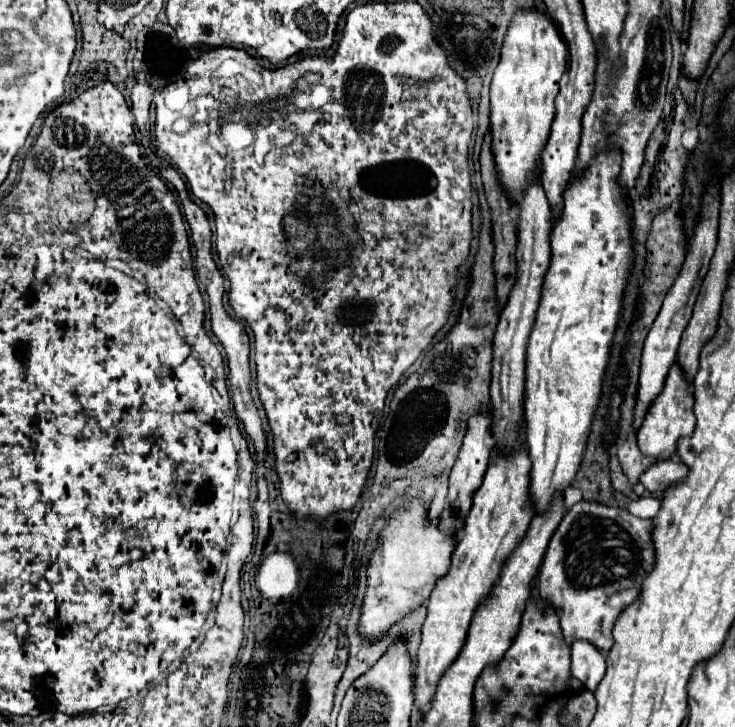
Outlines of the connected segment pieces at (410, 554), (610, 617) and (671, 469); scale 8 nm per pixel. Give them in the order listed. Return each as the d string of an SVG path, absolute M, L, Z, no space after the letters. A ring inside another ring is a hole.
M408 497L396 515L388 521L380 547L372 553L368 567L368 585L360 617L360 635L368 641L380 639L396 621L404 617L410 609L418 607L428 599L438 577L446 573L450 565L450 555L454 551L456 539L442 535L436 527L430 527L426 509L414 497Z
M582 499L566 511L548 543L542 571L538 573L538 595L554 605L566 643L586 639L608 653L614 643L612 629L616 619L622 609L638 599L654 563L650 519L634 517L620 507Z
M668 459L650 465L646 475L642 475L642 485L654 495L662 495L670 485L680 483L686 475L688 475L688 467L682 461Z

